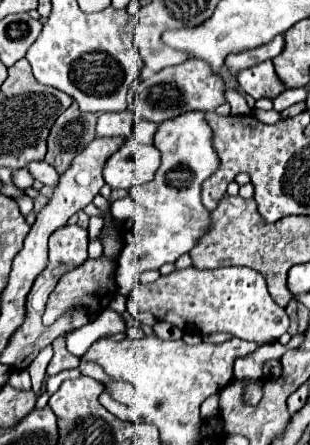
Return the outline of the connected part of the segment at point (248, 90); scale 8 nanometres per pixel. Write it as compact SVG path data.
M261 62L261 64L255 64L247 70L241 70L237 74L237 82L239 82L241 90L255 100L275 98L285 90L283 82L275 74L273 62Z

